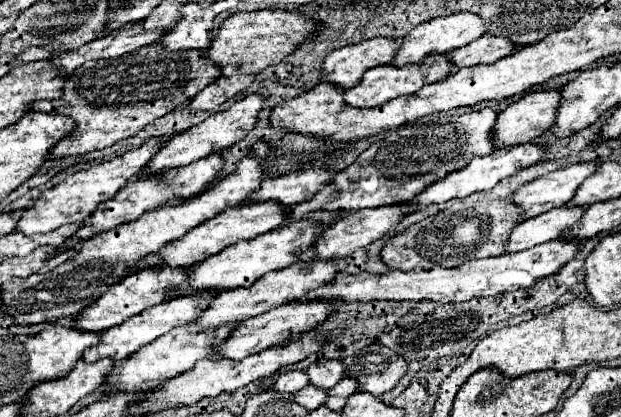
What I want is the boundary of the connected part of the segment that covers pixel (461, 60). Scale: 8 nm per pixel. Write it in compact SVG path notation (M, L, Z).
M485 34L481 36L481 40L475 40L465 48L447 52L447 56L453 60L455 66L463 68L463 66L477 66L477 64L493 64L503 56L509 56L511 52L515 52L515 48L517 46L509 38Z

